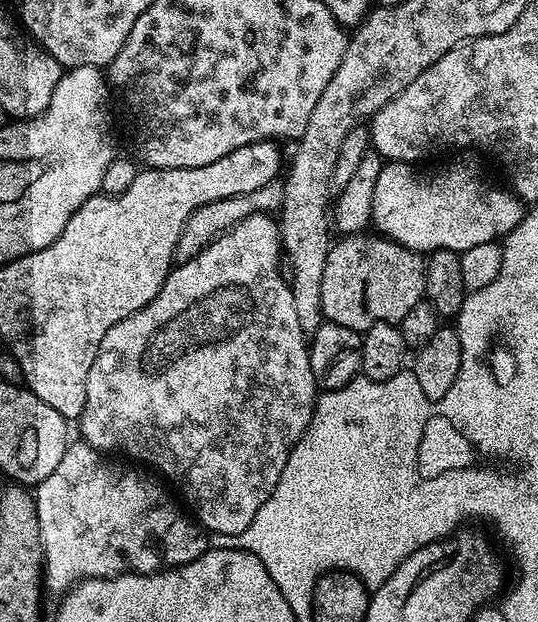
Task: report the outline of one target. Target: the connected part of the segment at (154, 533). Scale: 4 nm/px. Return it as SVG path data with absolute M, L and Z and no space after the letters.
M69 442L54 473L35 484L47 586L68 589L82 579L122 575L128 559L140 559L148 571L179 567L209 550L205 528L180 512L181 504L164 492L159 478L139 475L127 462L108 464L104 459L89 443Z

